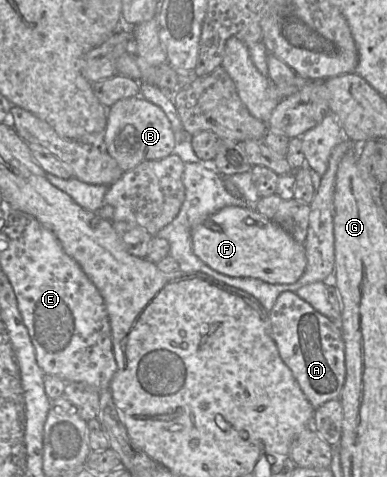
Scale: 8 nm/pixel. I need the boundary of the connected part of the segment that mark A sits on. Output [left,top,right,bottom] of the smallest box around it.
[269,291,346,409]

